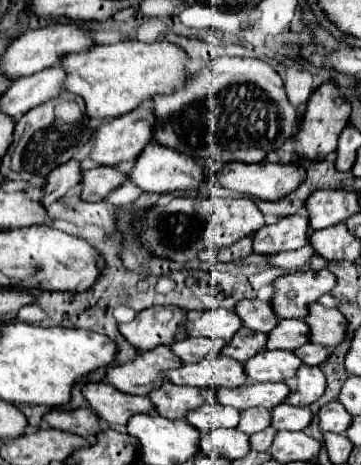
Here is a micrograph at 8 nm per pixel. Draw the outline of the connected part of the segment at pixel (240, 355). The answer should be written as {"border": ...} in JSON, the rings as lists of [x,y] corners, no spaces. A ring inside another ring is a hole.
{"border":[[[244,327],[226,343],[226,347],[222,347],[222,355],[232,357],[240,363],[246,363],[246,359],[250,359],[252,355],[256,355],[262,349],[262,343],[266,343],[266,335],[262,333],[254,333],[254,331],[246,331]]]}

